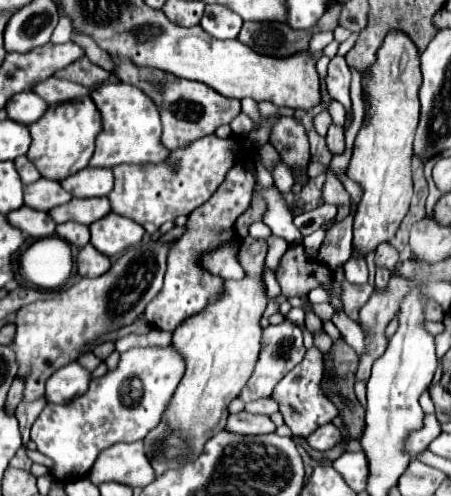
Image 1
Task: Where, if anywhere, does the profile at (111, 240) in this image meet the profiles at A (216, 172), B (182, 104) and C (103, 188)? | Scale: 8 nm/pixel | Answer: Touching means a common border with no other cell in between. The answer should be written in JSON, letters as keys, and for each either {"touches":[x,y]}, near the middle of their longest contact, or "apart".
{"A":{"touches":[130,218]},"B":"apart","C":"apart"}

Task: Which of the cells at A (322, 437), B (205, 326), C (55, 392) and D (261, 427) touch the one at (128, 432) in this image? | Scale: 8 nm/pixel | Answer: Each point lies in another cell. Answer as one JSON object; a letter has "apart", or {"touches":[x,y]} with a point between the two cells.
{"A":"apart","B":{"touches":[174,391]},"C":{"touches":[73,398]},"D":"apart"}

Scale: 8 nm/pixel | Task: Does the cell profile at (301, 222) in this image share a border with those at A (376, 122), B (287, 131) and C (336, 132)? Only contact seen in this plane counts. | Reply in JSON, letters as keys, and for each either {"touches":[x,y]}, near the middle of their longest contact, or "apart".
{"A":"apart","B":"apart","C":"apart"}

